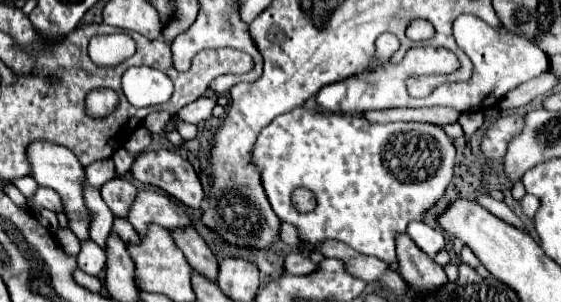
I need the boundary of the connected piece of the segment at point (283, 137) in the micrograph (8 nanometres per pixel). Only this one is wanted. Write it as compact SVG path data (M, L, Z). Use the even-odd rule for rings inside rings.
M297 107L275 117L261 131L253 159L259 163L273 211L281 221L299 227L305 241L337 239L359 253L393 263L395 235L403 233L409 221L421 221L423 211L445 193L453 177L455 147L435 125L377 125L357 115L325 115ZM299 187L315 193L317 207L309 213L297 211L291 203L291 195Z

